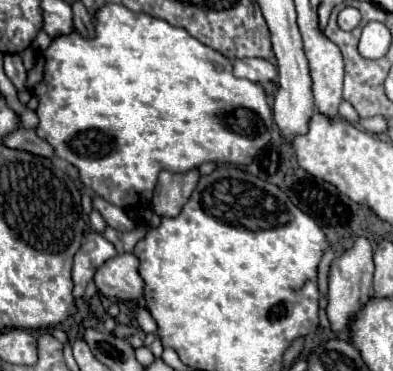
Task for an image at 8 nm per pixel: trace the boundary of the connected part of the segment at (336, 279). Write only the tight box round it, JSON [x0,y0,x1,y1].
[328,237,374,333]

